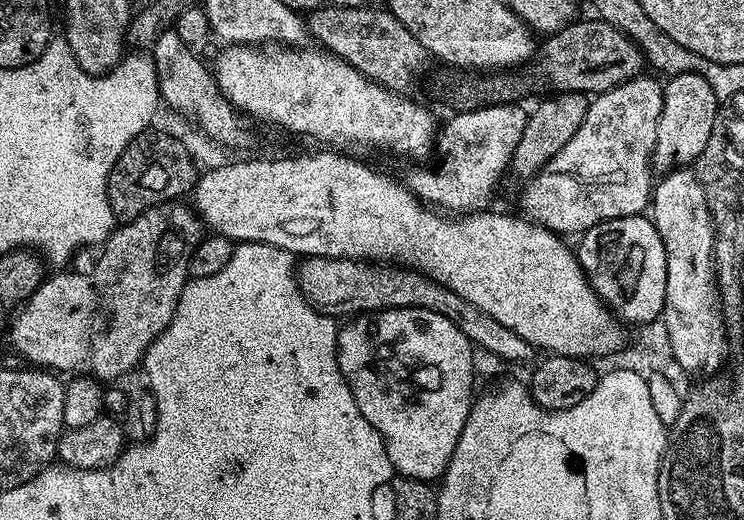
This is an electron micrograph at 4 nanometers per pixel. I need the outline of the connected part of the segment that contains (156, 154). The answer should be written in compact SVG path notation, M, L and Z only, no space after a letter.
M145 130L128 143L108 179L108 201L117 221L138 218L148 208L175 201L183 192L191 193L196 185L198 171L187 146L168 132L152 131Z

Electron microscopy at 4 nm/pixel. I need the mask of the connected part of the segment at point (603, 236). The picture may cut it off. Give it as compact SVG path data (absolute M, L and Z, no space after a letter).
M641 214L610 219L583 233L579 240L577 260L597 296L623 323L647 325L661 317L666 292L667 258L662 238L649 217Z

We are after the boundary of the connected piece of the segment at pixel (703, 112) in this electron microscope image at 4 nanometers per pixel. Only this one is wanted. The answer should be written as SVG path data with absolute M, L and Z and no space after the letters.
M697 72L678 74L664 84L666 123L656 130L654 153L656 152L657 169L695 165L702 150L706 150L706 142L710 142L710 134L718 119L716 107L718 101L710 82L706 82L706 78Z

